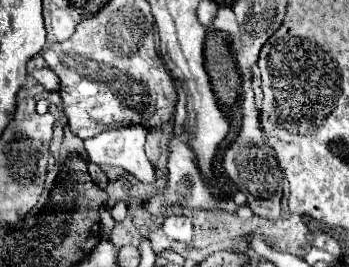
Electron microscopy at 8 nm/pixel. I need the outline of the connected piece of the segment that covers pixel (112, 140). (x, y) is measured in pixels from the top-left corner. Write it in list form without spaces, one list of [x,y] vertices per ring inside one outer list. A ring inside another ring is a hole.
[[[126,125],[86,139],[84,149],[92,163],[122,167],[142,183],[154,185],[156,175],[144,153],[146,133],[144,125]]]

